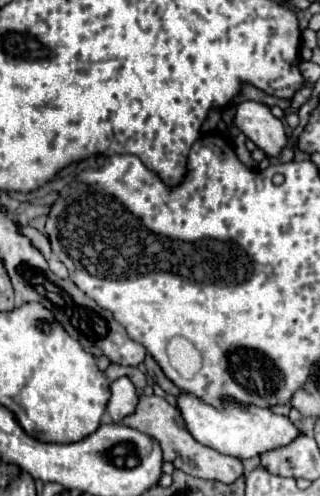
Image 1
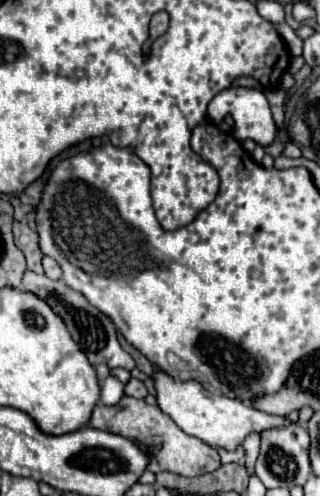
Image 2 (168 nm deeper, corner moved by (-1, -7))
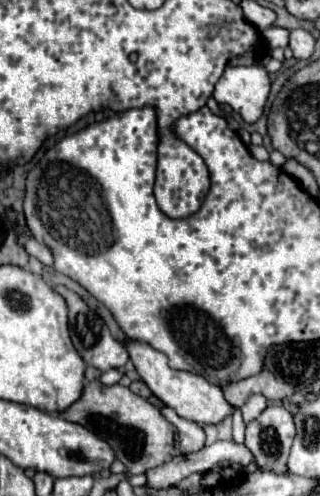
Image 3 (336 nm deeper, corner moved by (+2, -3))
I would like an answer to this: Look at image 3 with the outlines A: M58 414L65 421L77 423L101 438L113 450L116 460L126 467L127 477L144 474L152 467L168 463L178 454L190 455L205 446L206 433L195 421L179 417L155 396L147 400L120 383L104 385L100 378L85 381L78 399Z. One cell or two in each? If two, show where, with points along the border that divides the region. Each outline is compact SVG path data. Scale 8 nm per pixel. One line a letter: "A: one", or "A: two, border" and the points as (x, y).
A: two, border (149, 400), (175, 428), (180, 453)

